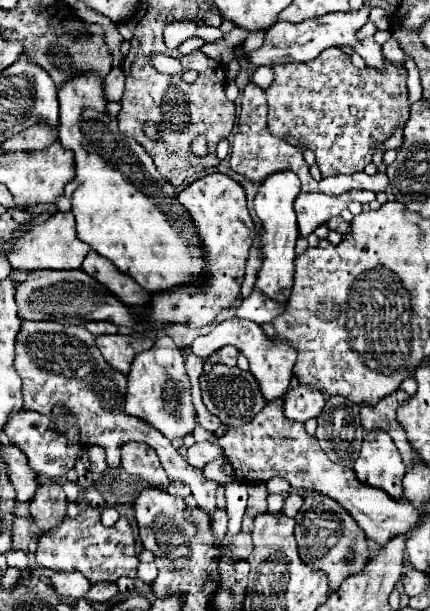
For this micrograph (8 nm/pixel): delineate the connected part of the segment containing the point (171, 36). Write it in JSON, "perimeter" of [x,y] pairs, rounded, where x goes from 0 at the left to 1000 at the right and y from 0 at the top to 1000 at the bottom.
{"perimeter":[[[405,33],[393,38],[379,52],[379,62],[391,79],[414,79],[428,65],[451,59],[458,41],[451,36],[416,36]]]}

